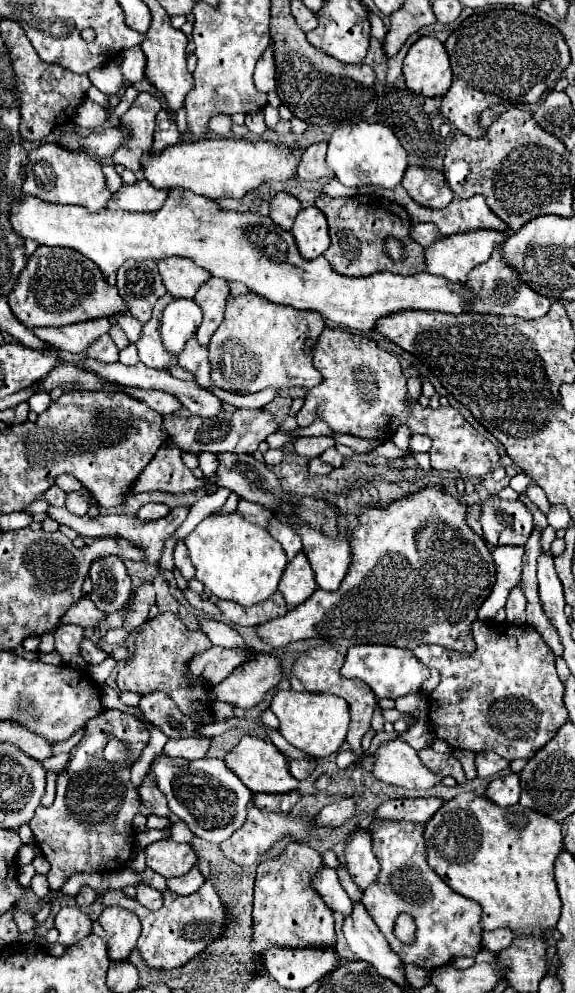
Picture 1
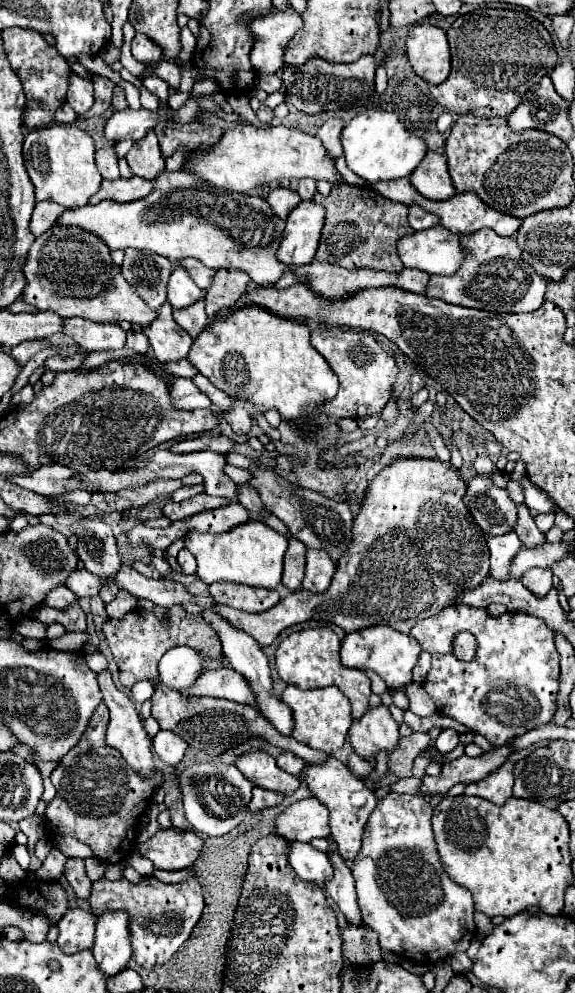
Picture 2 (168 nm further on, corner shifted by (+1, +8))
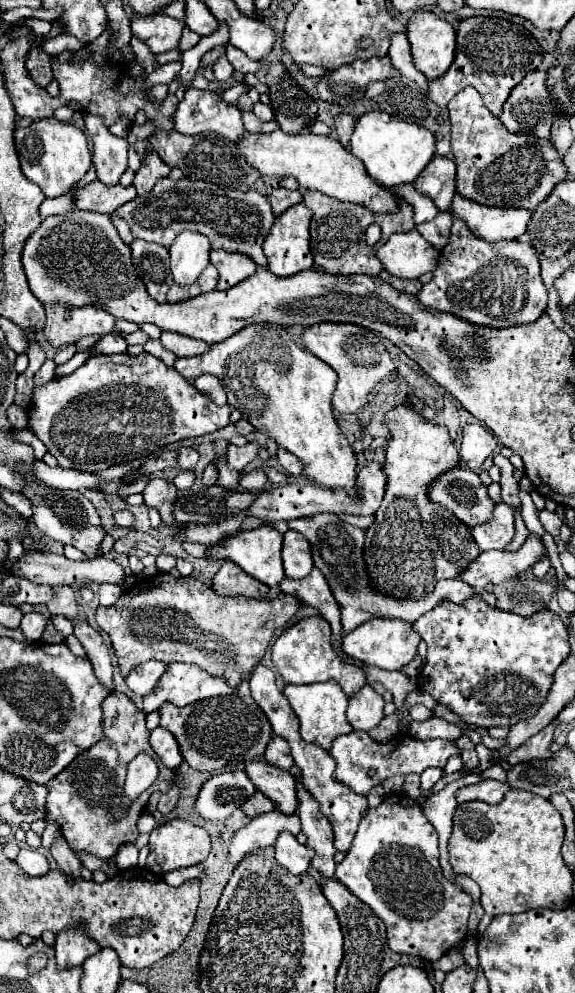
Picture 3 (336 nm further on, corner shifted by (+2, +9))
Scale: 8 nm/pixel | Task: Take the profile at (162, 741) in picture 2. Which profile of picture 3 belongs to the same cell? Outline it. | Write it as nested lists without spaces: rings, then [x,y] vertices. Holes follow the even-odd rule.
[[[156,728],[152,730],[150,734],[150,746],[152,750],[160,756],[162,764],[166,768],[178,768],[182,764],[182,754],[180,754],[180,748],[178,748],[178,742],[174,740],[174,736],[166,730],[166,728]]]

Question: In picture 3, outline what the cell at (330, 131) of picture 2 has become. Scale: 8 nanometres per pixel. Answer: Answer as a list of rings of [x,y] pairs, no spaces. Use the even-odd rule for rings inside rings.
[[[338,114],[336,118],[334,118],[334,134],[336,134],[336,138],[346,146],[348,144],[348,140],[350,140],[350,136],[352,136],[352,132],[354,132],[354,124],[356,124],[356,116],[352,116],[352,114]]]

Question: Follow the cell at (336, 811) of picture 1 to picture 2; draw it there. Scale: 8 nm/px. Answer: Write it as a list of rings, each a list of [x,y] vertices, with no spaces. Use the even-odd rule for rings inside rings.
[[[303,799],[277,817],[277,833],[289,841],[309,843],[315,837],[329,837],[327,807],[317,799]]]

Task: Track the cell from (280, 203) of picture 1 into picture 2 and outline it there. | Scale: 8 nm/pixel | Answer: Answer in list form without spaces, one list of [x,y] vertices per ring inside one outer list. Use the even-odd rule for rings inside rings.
[[[277,187],[269,193],[267,197],[267,203],[271,205],[273,213],[279,217],[279,219],[287,219],[287,215],[301,203],[301,197],[297,191],[293,189],[287,189],[287,187]]]

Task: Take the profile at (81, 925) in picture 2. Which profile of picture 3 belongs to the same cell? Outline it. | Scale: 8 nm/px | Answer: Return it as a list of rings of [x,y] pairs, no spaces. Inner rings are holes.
[[[78,926],[58,934],[54,950],[56,950],[56,968],[66,970],[66,968],[82,966],[84,960],[96,954],[100,948],[86,936],[82,926]]]

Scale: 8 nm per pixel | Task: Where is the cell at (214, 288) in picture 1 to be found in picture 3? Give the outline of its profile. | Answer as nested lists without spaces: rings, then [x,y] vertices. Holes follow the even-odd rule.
[[[214,250],[210,262],[220,272],[220,280],[218,280],[216,290],[228,290],[228,288],[236,286],[238,282],[242,282],[248,276],[252,276],[256,272],[256,268],[258,268],[254,264],[254,260],[250,260],[250,256],[246,256],[242,252],[222,252],[222,250]]]

